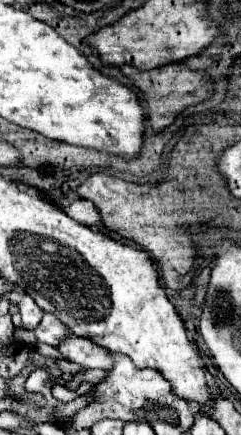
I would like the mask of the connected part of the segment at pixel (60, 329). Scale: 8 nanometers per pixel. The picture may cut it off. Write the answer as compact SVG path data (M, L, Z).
M45 314L41 324L33 332L37 336L37 342L49 344L49 346L57 346L57 342L61 342L61 338L65 338L65 334L71 334L67 330L67 326L61 324L61 320L53 314Z

